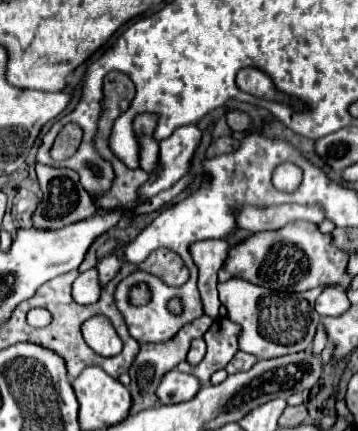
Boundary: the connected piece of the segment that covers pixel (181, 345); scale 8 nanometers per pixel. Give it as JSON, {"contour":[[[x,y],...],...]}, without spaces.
{"contour":[[[204,314],[204,316],[196,318],[194,322],[186,324],[184,328],[180,328],[178,336],[174,336],[174,338],[168,340],[168,342],[160,342],[160,344],[140,344],[140,346],[142,346],[142,348],[140,348],[140,354],[136,356],[136,360],[134,360],[134,364],[132,364],[130,372],[128,372],[130,378],[132,378],[132,382],[130,382],[132,412],[130,412],[130,414],[136,414],[136,412],[140,412],[140,410],[144,410],[144,408],[150,408],[150,406],[154,406],[154,404],[158,402],[158,398],[156,398],[154,392],[156,392],[156,388],[158,388],[162,376],[164,376],[168,370],[176,368],[182,360],[186,360],[190,342],[192,342],[194,338],[202,338],[204,332],[210,328],[212,322],[214,322],[214,320]]]}

